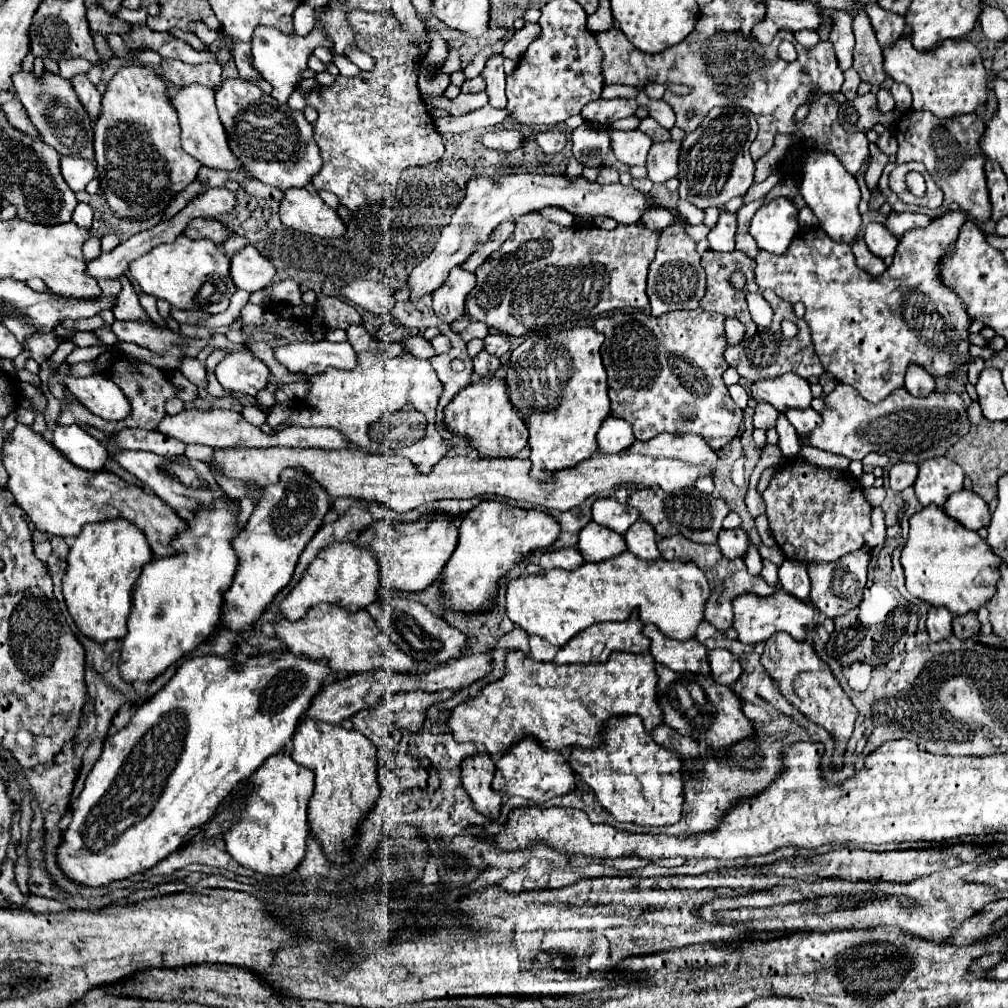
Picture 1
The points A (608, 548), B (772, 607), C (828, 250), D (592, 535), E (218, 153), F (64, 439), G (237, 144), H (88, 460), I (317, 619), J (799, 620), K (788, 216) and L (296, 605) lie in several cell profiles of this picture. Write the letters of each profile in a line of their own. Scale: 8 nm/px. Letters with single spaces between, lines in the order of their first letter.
A D
B J
C
E
F H
G
I
K
L

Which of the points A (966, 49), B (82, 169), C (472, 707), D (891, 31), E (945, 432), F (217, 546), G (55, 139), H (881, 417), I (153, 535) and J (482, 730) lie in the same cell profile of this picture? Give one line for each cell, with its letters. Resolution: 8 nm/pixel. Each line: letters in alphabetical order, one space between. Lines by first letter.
A
B
C J
D
E H
F
G
I

